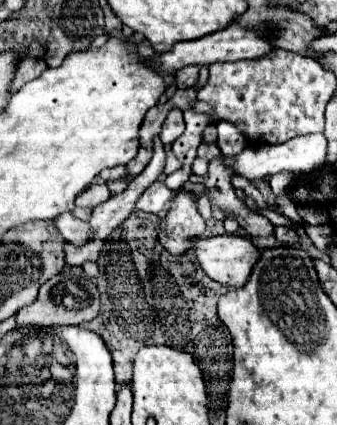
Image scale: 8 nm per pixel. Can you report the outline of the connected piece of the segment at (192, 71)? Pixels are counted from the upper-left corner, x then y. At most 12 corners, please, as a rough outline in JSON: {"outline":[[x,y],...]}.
{"outline":[[197,65],[175,73],[179,89],[193,87],[199,77]]}

